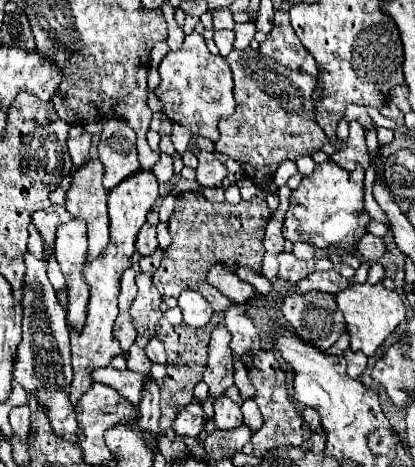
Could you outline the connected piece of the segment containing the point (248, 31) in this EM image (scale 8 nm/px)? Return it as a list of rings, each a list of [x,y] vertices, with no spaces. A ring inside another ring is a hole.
[[[237,23],[233,31],[235,31],[235,49],[247,49],[255,35],[255,25],[253,23]]]

